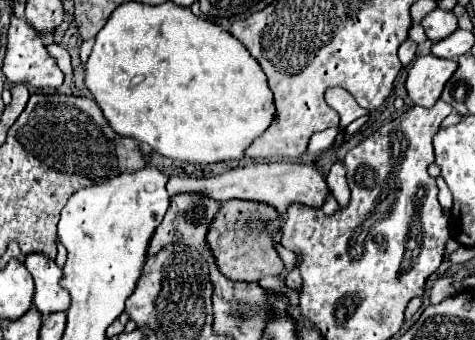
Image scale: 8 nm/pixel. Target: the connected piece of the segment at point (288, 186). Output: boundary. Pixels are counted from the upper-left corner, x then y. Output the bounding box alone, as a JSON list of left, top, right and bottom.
[166,163,328,213]

